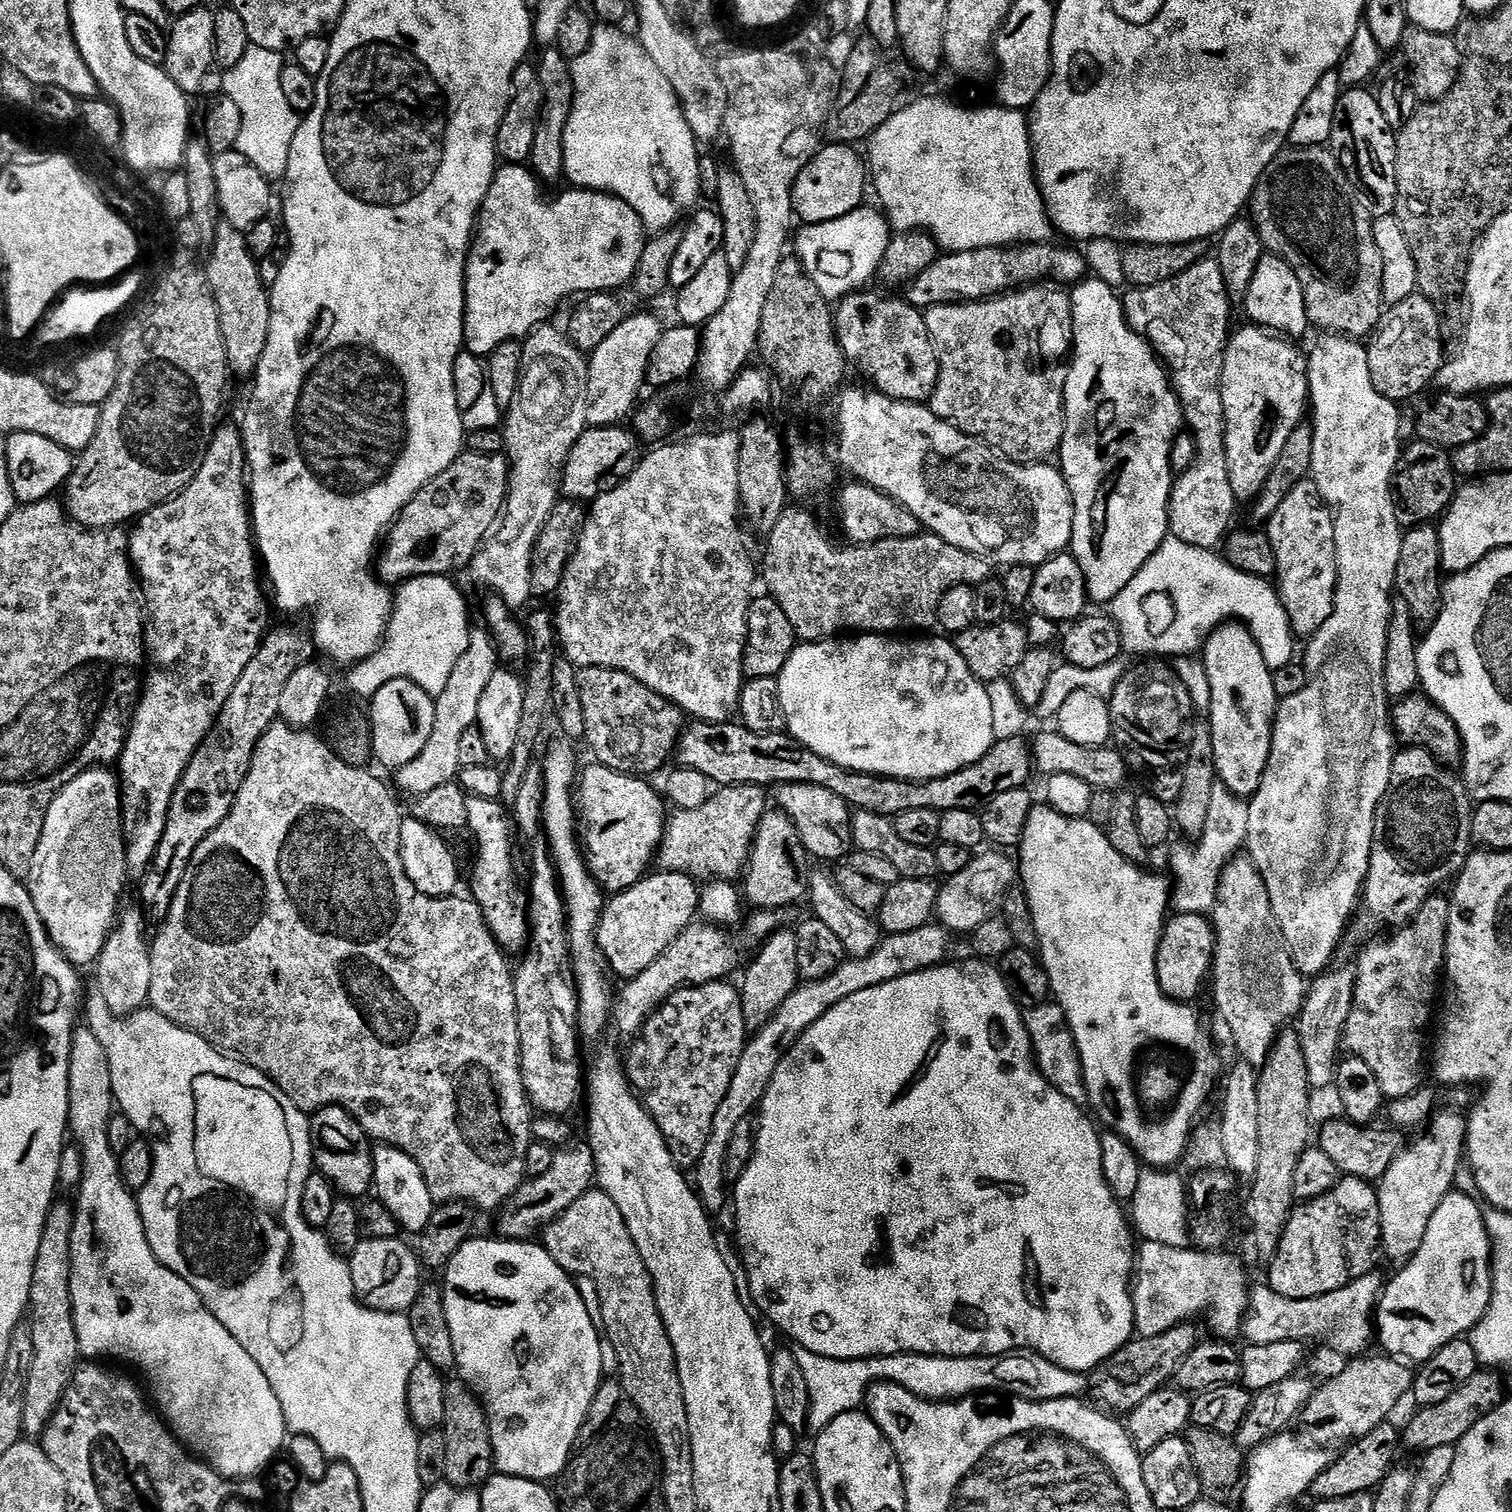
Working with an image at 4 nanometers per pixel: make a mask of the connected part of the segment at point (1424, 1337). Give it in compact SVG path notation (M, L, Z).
M1453 1190L1442 1198L1412 1259L1401 1267L1404 1269L1393 1280L1385 1283L1374 1313L1374 1336L1384 1347L1381 1349L1393 1358L1403 1358L1408 1362L1429 1360L1435 1352L1442 1350L1442 1346L1446 1346L1446 1342L1459 1340L1471 1333L1488 1309L1492 1297L1492 1242L1484 1224L1485 1209L1480 1209L1481 1203L1475 1195L1468 1195L1472 1194Z

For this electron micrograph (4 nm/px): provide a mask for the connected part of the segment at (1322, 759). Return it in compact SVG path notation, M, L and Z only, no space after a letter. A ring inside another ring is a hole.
M1320 334L1308 358L1308 395L1310 397L1310 425L1313 430L1313 453L1311 455L1311 483L1318 486L1321 498L1332 511L1334 522L1334 546L1336 547L1336 597L1332 613L1326 622L1316 631L1316 635L1307 641L1308 649L1304 652L1302 663L1308 676L1308 684L1292 697L1279 701L1276 709L1276 719L1272 721L1272 745L1270 758L1260 780L1258 790L1250 797L1248 813L1248 839L1246 854L1252 859L1252 865L1258 870L1266 890L1270 894L1270 906L1276 919L1276 927L1288 946L1288 952L1301 976L1315 978L1333 963L1332 955L1344 936L1344 927L1349 927L1358 901L1362 896L1364 880L1368 877L1368 863L1372 853L1374 838L1374 822L1376 811L1386 794L1386 786L1390 786L1390 766L1394 755L1394 733L1390 727L1390 701L1386 694L1384 667L1386 666L1386 638L1388 624L1392 621L1392 601L1396 587L1396 571L1398 570L1398 554L1402 550L1402 529L1396 517L1396 508L1392 504L1392 476L1396 473L1396 464L1400 460L1402 443L1400 444L1400 412L1397 401L1386 400L1378 390L1374 390L1374 382L1370 378L1370 362L1368 349L1359 339L1349 338L1339 334Z

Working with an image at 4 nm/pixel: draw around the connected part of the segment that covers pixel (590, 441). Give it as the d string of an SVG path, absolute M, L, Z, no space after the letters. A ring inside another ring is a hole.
M620 424L589 426L574 442L570 458L564 467L562 492L567 499L591 502L597 500L603 492L614 490L630 473L637 468L642 459L642 441L631 427Z

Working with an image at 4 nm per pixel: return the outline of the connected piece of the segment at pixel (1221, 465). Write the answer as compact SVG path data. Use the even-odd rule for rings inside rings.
M1205 258L1199 260L1194 266L1190 266L1190 270L1182 270L1182 274L1178 274L1174 278L1170 278L1166 282L1158 282L1158 286L1146 286L1145 288L1127 289L1128 293L1123 293L1122 303L1124 305L1124 319L1128 321L1129 326L1134 329L1138 335L1144 337L1152 346L1152 351L1166 365L1167 371L1170 373L1172 382L1172 390L1176 397L1180 399L1180 406L1184 409L1184 424L1192 431L1192 436L1196 439L1196 457L1192 460L1192 465L1185 470L1184 473L1175 477L1172 493L1170 494L1170 502L1168 503L1168 527L1171 535L1177 536L1182 542L1186 542L1190 546L1198 546L1199 548L1215 549L1217 545L1223 541L1233 527L1232 515L1236 512L1238 501L1234 494L1233 488L1230 486L1230 470L1226 466L1226 438L1224 437L1224 411L1222 410L1222 390L1220 389L1220 379L1222 378L1222 362L1224 361L1224 349L1228 347L1230 339L1230 327L1228 328L1228 307L1230 301L1228 299L1228 291L1226 290L1226 282L1222 278L1222 270L1215 259Z

